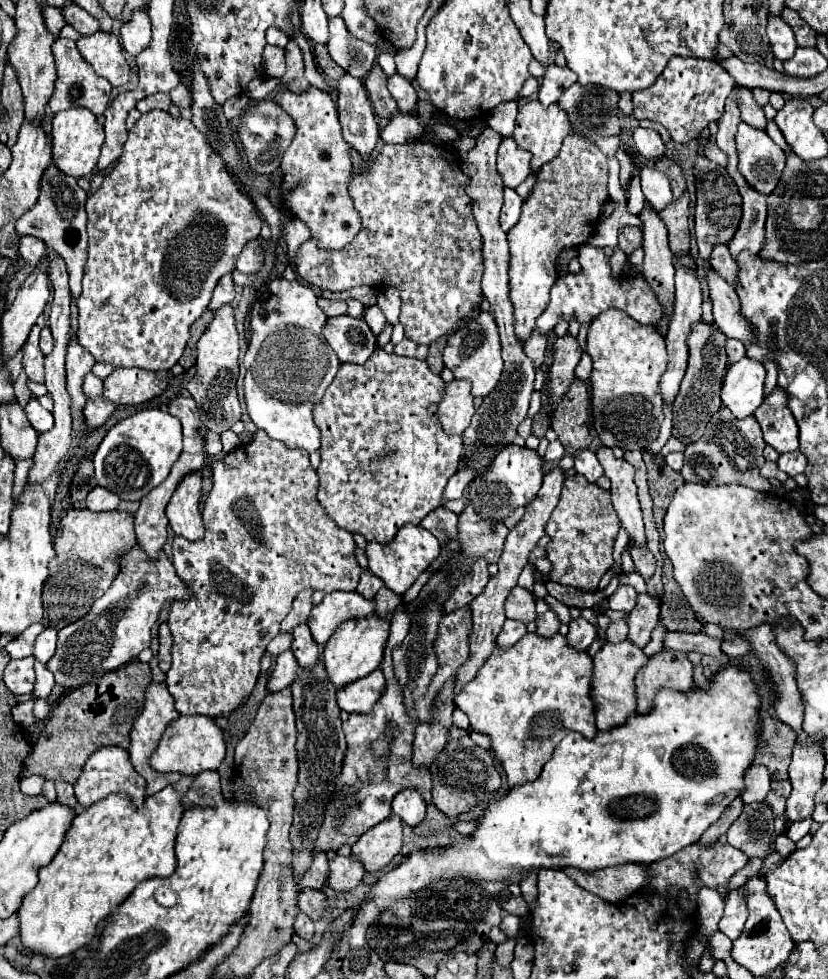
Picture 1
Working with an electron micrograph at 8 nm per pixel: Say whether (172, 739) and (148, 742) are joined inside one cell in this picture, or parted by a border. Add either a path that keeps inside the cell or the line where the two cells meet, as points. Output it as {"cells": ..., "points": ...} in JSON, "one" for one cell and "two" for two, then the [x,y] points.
{"cells":"two","points":[[180,715],[164,731],[158,749],[156,749],[156,752],[150,759],[150,765],[156,771],[162,773],[178,772],[183,776]]}

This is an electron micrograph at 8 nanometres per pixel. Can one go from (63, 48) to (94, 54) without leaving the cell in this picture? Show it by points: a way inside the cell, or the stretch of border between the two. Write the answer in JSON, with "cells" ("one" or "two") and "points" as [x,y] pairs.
{"cells":"two","points":[[76,41],[78,51],[86,60],[86,63],[92,67],[96,75],[110,81],[113,88]]}

